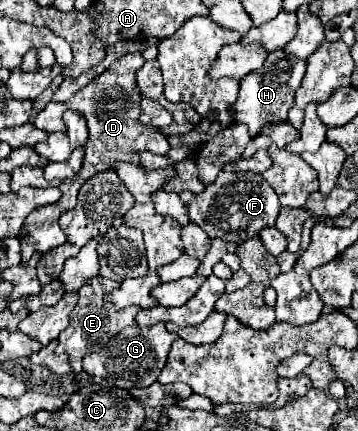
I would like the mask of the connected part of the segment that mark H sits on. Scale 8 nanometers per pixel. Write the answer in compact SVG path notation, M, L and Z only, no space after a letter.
M281 49L271 51L261 69L255 69L241 79L239 97L229 109L229 113L235 115L235 123L245 123L249 127L251 137L259 135L259 131L263 131L267 123L287 123L287 113L295 103L293 101L295 91L299 89L303 75L305 75L303 59L293 59L293 55L289 57Z

